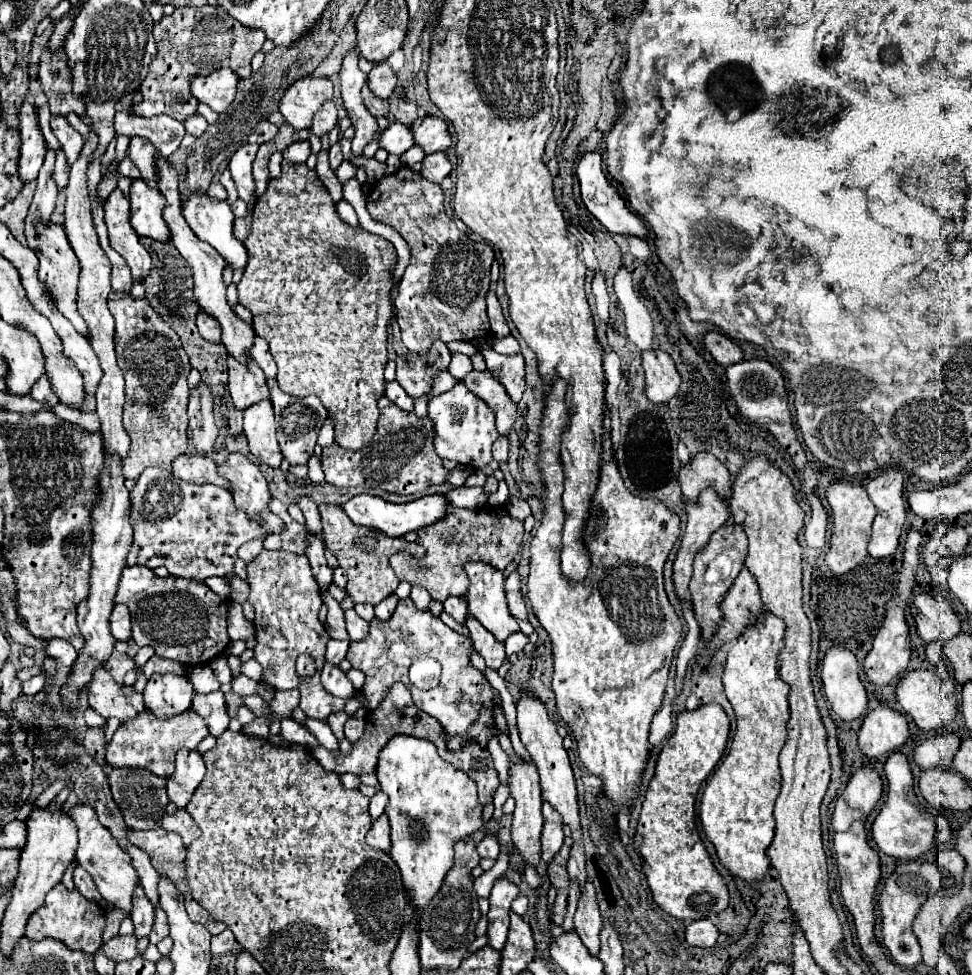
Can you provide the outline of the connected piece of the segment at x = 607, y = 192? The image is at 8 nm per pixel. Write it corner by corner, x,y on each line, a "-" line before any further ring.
586,152
578,164
578,180
580,180
580,190
582,190
582,202
588,208
588,212
610,232
616,234
624,234
624,236
638,236
638,238
646,238
648,230
644,226
644,222
628,210
626,202
620,198
616,186
612,186
602,170
602,156
598,152

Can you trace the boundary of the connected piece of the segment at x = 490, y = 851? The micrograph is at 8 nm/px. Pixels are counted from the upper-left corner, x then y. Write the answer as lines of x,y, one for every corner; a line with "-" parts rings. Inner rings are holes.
486,834
482,842
478,842
476,846
480,858
498,858
500,854
500,844
498,844
498,838
496,834

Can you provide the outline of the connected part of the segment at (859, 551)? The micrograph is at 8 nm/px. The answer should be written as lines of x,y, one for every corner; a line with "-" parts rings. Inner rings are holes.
834,482
828,486
826,498
832,508
832,530
830,530
830,550
824,560
834,574
846,574
848,570
862,564
868,554
866,546
870,540
870,526
872,526
876,508
870,502
864,486
860,486
860,484

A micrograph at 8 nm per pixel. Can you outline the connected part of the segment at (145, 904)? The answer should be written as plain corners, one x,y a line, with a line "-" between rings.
142,886
134,892
134,910
132,910
130,918
134,920
134,936
136,938
144,938
150,934
152,924
154,924
154,906
146,898

